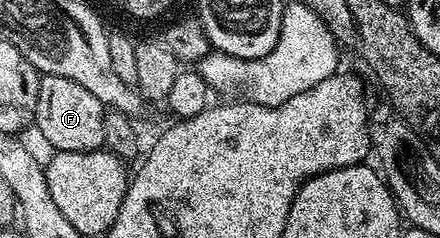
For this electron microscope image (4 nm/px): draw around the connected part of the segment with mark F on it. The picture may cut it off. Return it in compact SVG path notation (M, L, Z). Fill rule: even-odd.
M42 76L38 81L36 128L51 144L54 152L97 152L104 145L104 118L107 109L84 86L72 78Z

